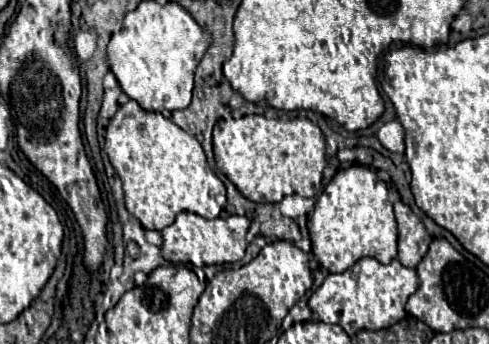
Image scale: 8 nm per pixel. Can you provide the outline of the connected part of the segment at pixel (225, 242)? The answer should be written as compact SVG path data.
M182 212L176 216L176 222L162 230L162 256L172 264L192 264L202 268L212 264L230 264L244 258L246 252L246 232L250 228L250 220L246 216L228 216L206 220L194 212Z

